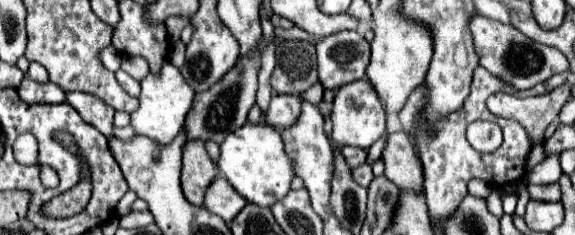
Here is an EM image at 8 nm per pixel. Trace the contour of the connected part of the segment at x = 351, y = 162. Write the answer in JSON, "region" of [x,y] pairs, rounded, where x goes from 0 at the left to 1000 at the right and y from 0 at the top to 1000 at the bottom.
{"region":[[[598,621],[598,630],[595,630],[595,655],[598,655],[602,698],[605,698],[609,715],[619,715],[619,706],[626,706],[626,698],[637,689],[637,638],[630,638],[630,630]]]}

